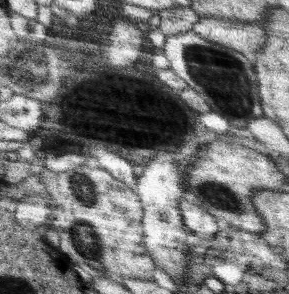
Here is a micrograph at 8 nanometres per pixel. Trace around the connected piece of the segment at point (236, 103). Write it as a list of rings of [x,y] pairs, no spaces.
[[[192,29],[165,37],[163,51],[169,60],[169,67],[181,77],[191,89],[194,89],[205,103],[221,113],[227,121],[235,119],[253,119],[261,117],[261,103],[257,97],[257,81],[253,75],[251,63],[239,53],[229,47],[220,45],[197,35]]]

